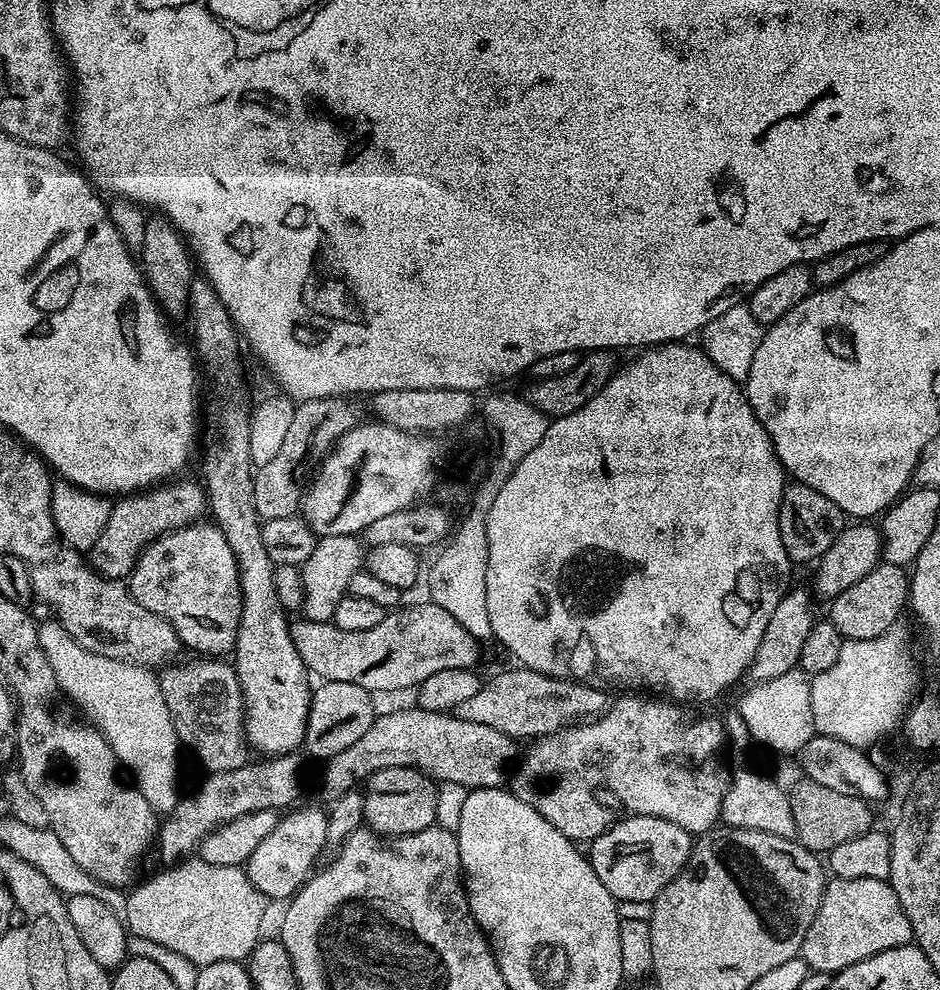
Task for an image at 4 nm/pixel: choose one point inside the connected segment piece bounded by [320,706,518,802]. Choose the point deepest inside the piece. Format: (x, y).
(447, 748)

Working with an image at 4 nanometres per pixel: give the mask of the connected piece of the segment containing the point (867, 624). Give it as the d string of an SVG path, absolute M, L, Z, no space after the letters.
M881 562L866 578L854 582L854 586L842 590L842 594L831 597L830 619L844 635L845 640L869 640L886 634L903 616L910 604L910 576L903 564Z

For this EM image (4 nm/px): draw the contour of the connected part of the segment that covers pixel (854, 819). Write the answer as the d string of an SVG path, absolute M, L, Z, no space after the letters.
M807 778L800 779L789 791L791 813L796 835L804 848L817 854L827 854L843 842L858 838L873 829L871 803L860 796L839 793Z

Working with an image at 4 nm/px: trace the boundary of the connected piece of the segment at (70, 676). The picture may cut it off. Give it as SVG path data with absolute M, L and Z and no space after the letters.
M48 618L45 624L39 625L38 646L42 646L42 654L46 654L50 670L54 670L57 689L63 695L65 692L84 711L83 719L101 732L106 742L110 742L121 765L132 771L131 779L142 798L150 802L157 814L172 812L182 795L182 745L174 730L170 710L166 710L166 698L162 698L157 673L78 646L78 642L70 638L68 631L55 618Z

